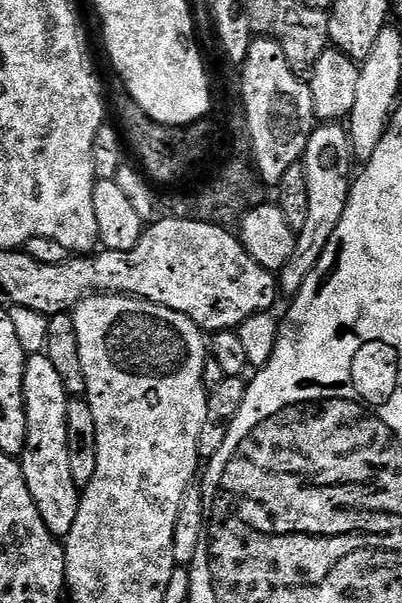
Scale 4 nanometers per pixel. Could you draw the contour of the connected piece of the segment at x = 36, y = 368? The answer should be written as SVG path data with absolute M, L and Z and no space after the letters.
M32 354L24 362L24 409L26 410L26 446L20 460L20 468L26 478L26 486L30 486L30 498L34 498L34 506L38 506L38 514L42 514L42 522L50 530L50 534L63 538L70 534L70 526L74 526L74 518L78 518L81 489L77 488L74 477L70 474L70 450L66 450L66 406L70 397L66 386L62 386L62 378L58 370L54 370L54 362L46 354Z

